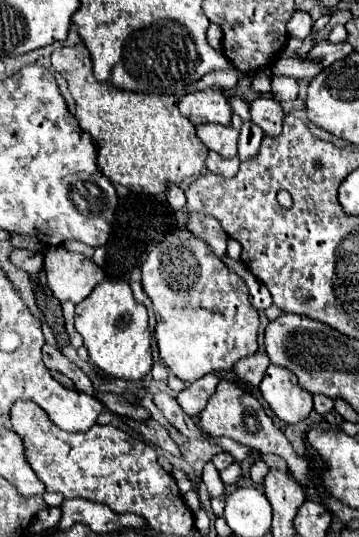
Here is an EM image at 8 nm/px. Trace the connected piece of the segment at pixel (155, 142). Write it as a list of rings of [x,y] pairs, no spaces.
[[[76,44],[70,48],[58,48],[52,52],[52,68],[66,78],[72,98],[76,100],[76,118],[80,126],[92,136],[98,146],[98,168],[112,182],[118,182],[140,194],[162,194],[168,182],[180,184],[190,176],[198,176],[208,160],[208,148],[200,146],[196,138],[196,126],[188,122],[180,112],[176,102],[168,96],[140,94],[130,90],[120,90],[110,82],[98,82],[92,76],[92,58],[84,44]]]

